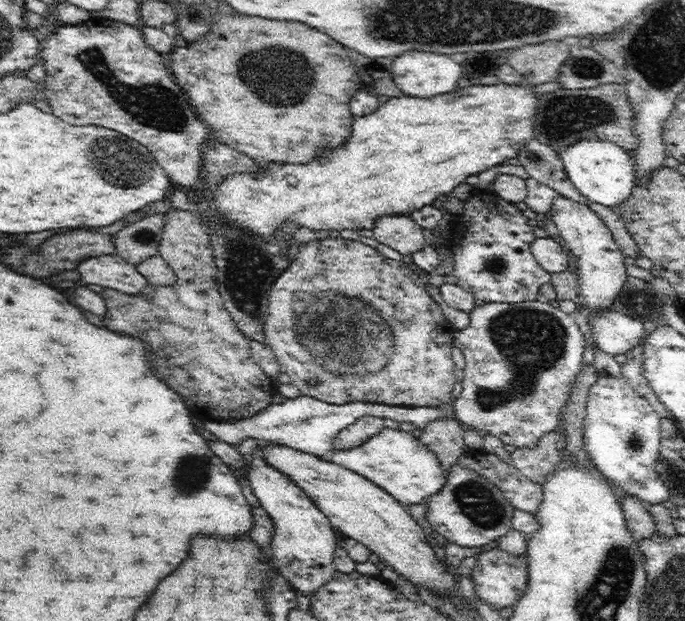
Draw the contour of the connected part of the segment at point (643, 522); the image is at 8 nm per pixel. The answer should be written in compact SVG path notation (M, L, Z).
M634 495L621 498L622 513L626 519L626 529L632 533L632 539L639 542L640 539L652 536L654 531L653 516L644 507L644 502Z

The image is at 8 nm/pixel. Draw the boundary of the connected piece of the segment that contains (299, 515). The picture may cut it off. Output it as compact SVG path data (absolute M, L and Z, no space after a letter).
M258 441L258 447L252 452L252 464L246 472L248 482L253 493L260 501L264 510L268 511L269 518L273 522L272 537L269 538L269 549L271 561L274 561L275 569L280 573L293 587L301 591L306 597L310 598L316 593L323 584L332 580L335 571L335 548L336 536L334 527L329 523L328 517L313 503L308 495L288 475L281 474L278 470L273 470L270 464L266 464L260 455L259 448L268 445L269 441Z

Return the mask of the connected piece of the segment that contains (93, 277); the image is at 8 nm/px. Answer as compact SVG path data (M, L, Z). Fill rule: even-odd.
M118 254L98 256L79 264L78 272L86 284L98 284L126 295L137 295L148 283L135 265L124 261Z

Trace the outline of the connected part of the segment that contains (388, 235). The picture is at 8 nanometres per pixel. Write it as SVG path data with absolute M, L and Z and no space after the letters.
M384 215L374 222L374 238L400 254L413 254L427 246L430 236L411 217Z

